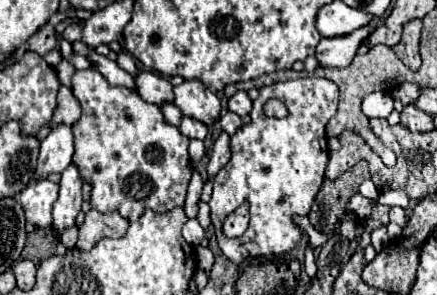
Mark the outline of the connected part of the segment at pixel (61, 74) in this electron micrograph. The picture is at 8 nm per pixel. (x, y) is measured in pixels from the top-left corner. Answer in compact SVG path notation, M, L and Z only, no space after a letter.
M61 60L61 64L55 68L57 70L57 78L63 86L71 86L71 76L75 72L75 66L69 60Z

